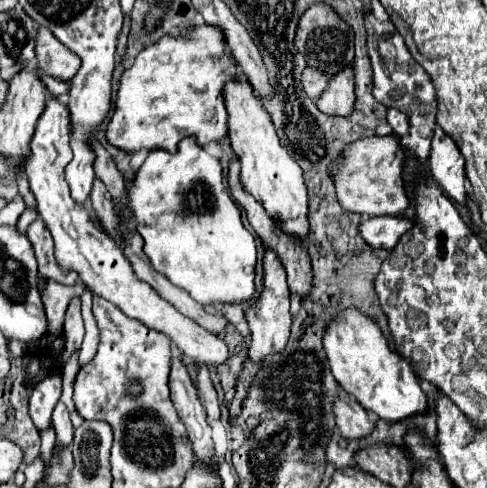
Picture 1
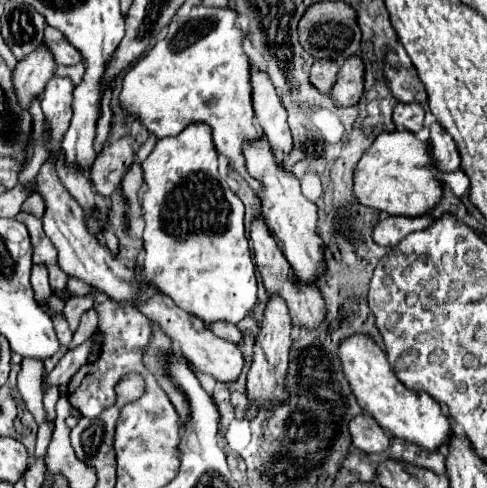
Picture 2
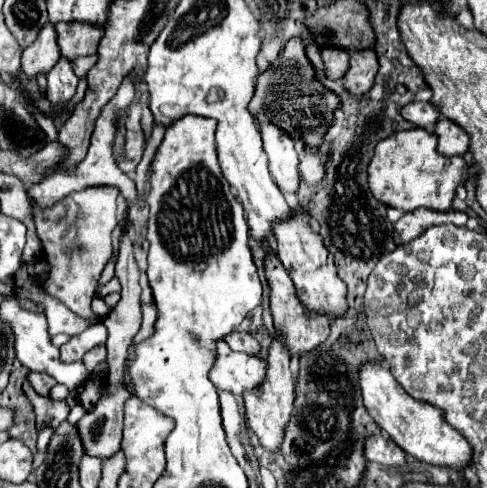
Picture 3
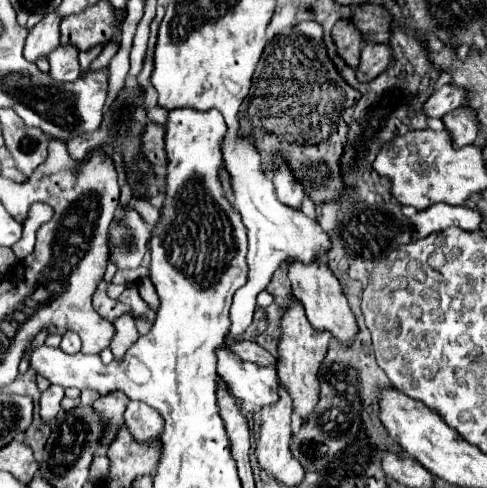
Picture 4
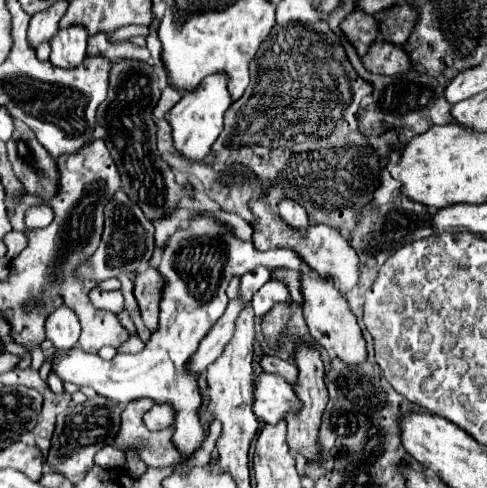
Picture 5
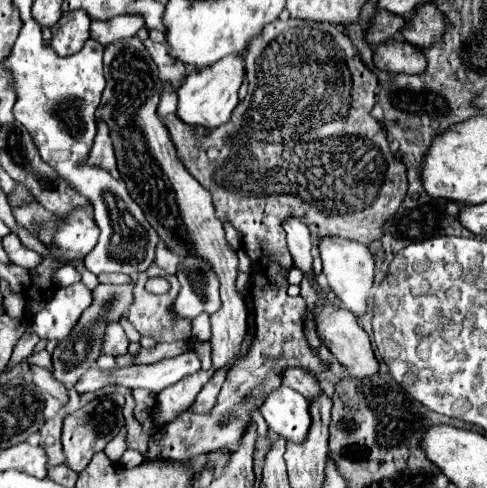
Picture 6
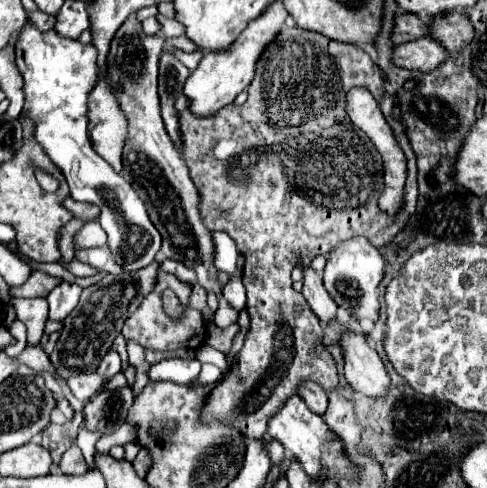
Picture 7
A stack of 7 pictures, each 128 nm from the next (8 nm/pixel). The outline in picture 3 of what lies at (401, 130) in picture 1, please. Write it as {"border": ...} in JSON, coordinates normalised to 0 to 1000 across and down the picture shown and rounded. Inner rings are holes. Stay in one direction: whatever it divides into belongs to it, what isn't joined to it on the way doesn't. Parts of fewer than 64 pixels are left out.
{"border":[[[842,209],[825,221],[825,238],[862,262],[879,262],[899,250],[908,230],[891,209]]]}

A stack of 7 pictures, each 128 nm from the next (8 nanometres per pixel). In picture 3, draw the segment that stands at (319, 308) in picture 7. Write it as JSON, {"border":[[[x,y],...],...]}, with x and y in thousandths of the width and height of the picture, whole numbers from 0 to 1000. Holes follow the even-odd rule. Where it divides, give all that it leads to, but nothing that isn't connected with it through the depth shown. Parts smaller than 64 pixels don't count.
{"border":[[[538,254],[538,291],[542,311],[550,316],[554,357],[575,385],[579,398],[608,398],[616,381],[616,348],[612,348],[612,316],[604,303],[604,287],[595,287],[575,262],[563,254]]]}

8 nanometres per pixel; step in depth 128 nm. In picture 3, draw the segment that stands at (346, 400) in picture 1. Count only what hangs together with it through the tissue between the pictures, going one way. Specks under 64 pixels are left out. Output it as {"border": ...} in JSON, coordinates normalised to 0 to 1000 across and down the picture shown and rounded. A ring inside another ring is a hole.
{"border":[[[776,885],[752,902],[752,939],[793,959],[821,959],[834,947],[834,926],[797,898],[793,885]]]}

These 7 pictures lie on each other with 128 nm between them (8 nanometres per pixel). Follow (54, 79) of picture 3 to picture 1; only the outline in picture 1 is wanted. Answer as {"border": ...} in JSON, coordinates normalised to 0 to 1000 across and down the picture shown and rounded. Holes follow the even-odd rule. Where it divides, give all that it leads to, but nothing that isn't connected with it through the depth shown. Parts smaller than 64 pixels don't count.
{"border":[[[99,201],[90,234],[78,246],[70,283],[62,291],[62,324],[53,336],[53,361],[62,373],[62,389],[74,406],[74,426],[94,467],[103,471],[115,500],[115,533],[123,549],[152,553],[160,570],[201,607],[238,623],[259,648],[296,660],[304,672],[341,684],[361,713],[390,730],[402,746],[419,750],[456,750],[468,738],[464,701],[411,672],[398,656],[370,643],[345,615],[337,615],[312,586],[287,574],[267,537],[246,516],[246,504],[205,467],[193,463],[185,447],[185,430],[148,410],[144,385],[131,365],[131,344],[148,328],[144,307],[144,225],[140,213],[123,201]]]}

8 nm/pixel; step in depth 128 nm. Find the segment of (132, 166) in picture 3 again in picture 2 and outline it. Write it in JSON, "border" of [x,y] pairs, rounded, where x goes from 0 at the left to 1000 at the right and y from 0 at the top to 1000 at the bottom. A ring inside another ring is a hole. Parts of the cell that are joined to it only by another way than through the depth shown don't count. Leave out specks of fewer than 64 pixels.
{"border":[[[255,279],[226,299],[214,299],[214,307],[201,316],[201,324],[189,336],[185,369],[201,398],[230,398],[238,381],[246,381],[246,369],[263,340],[279,328],[279,295],[271,279]]]}

